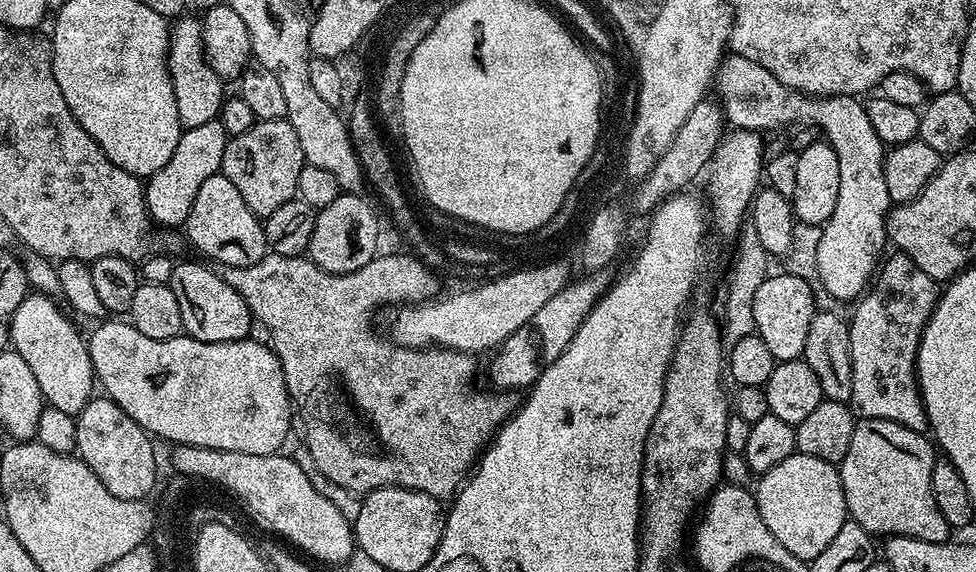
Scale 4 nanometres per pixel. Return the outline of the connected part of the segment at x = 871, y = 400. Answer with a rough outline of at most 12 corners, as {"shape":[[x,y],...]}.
{"shape":[[896,250],[848,320],[850,404],[927,433],[938,281]]}

